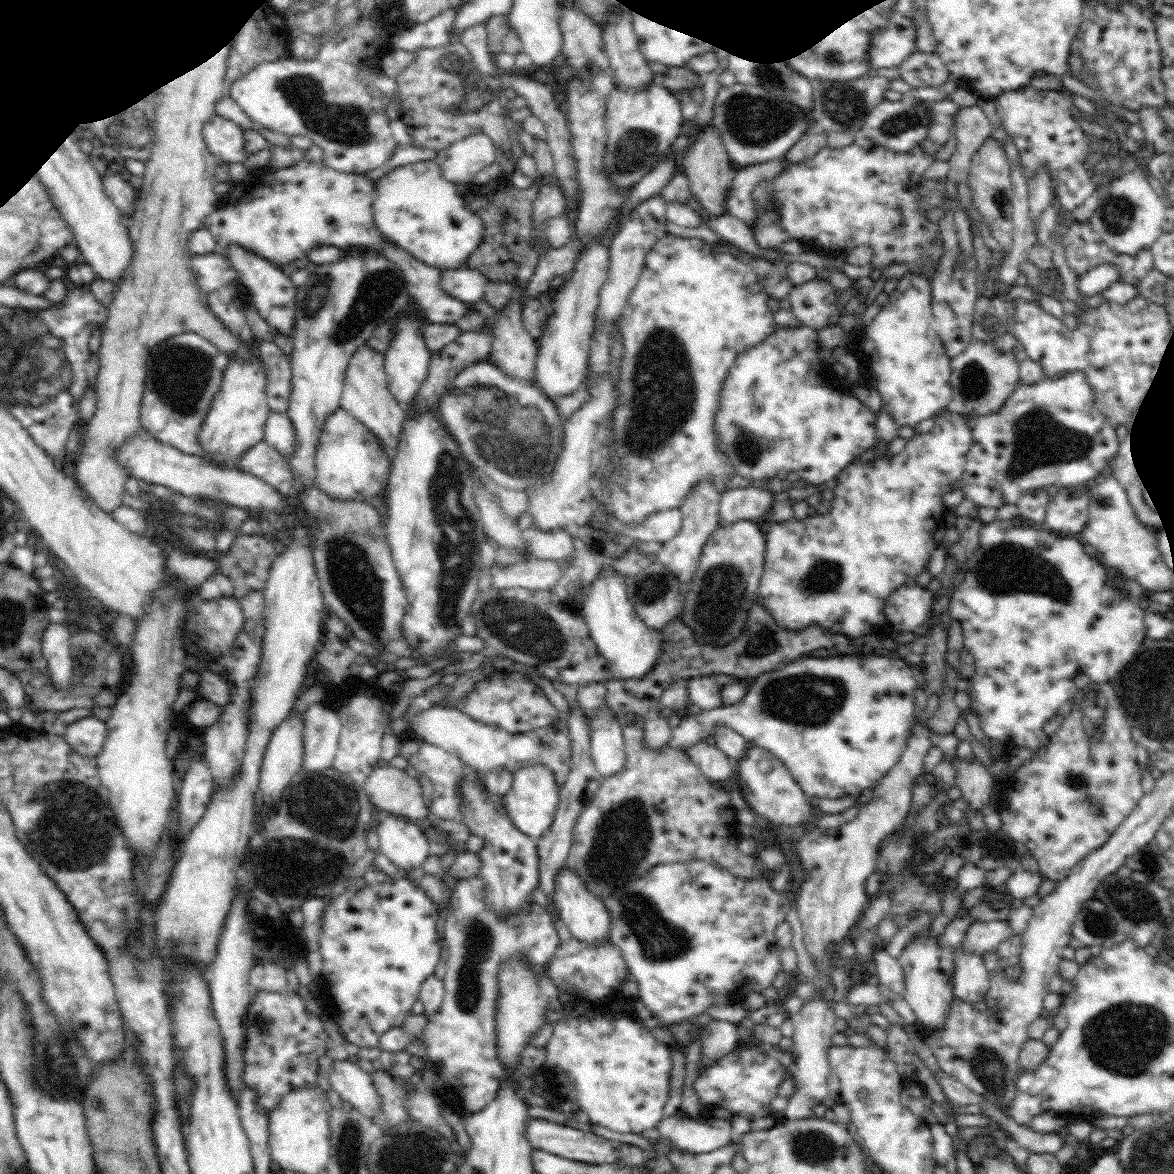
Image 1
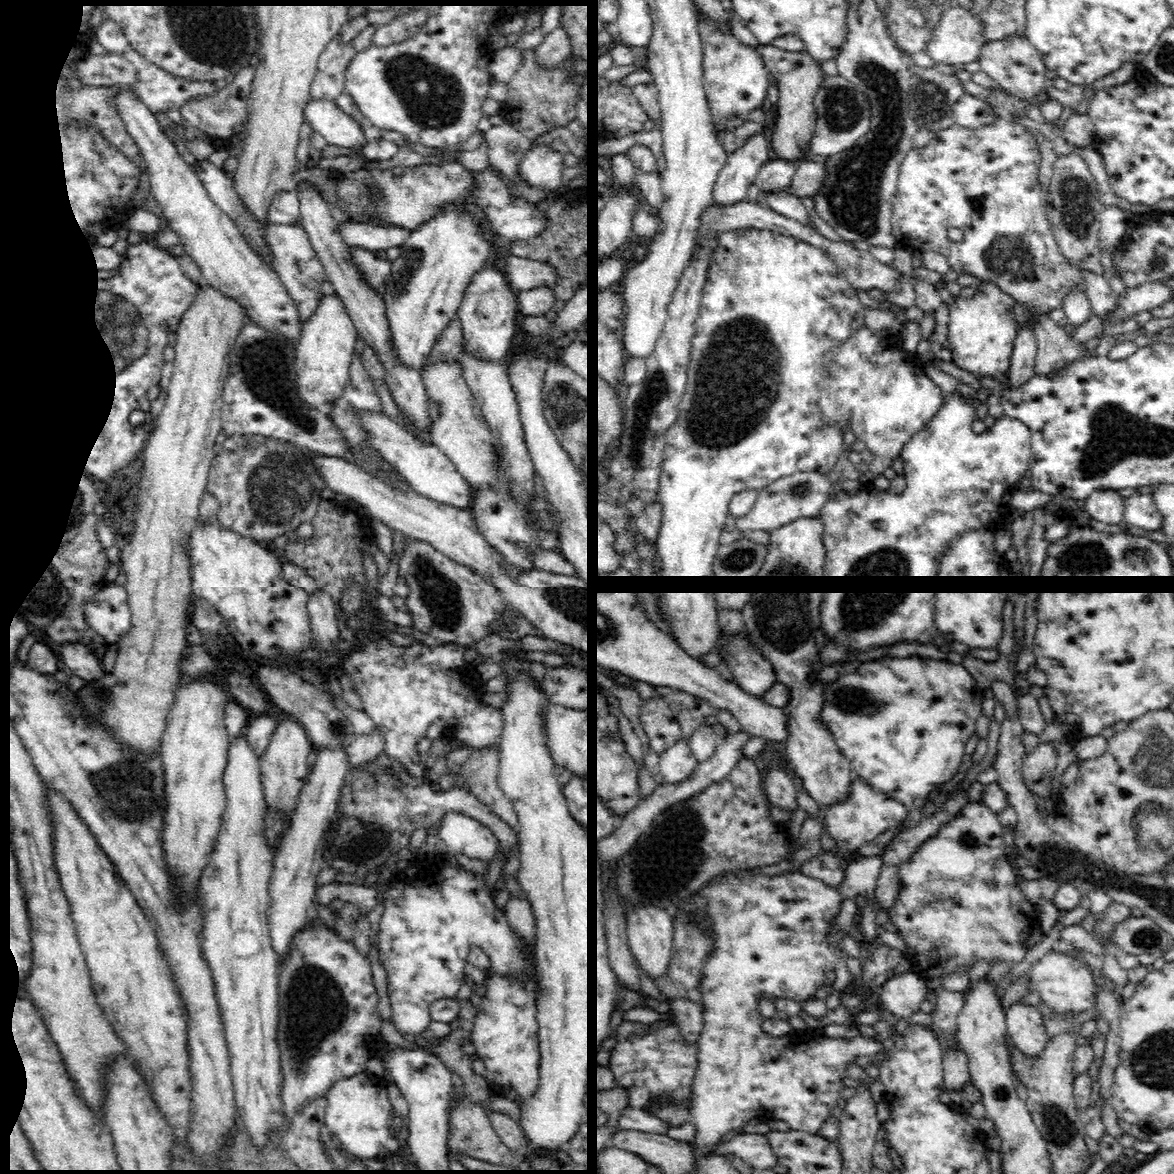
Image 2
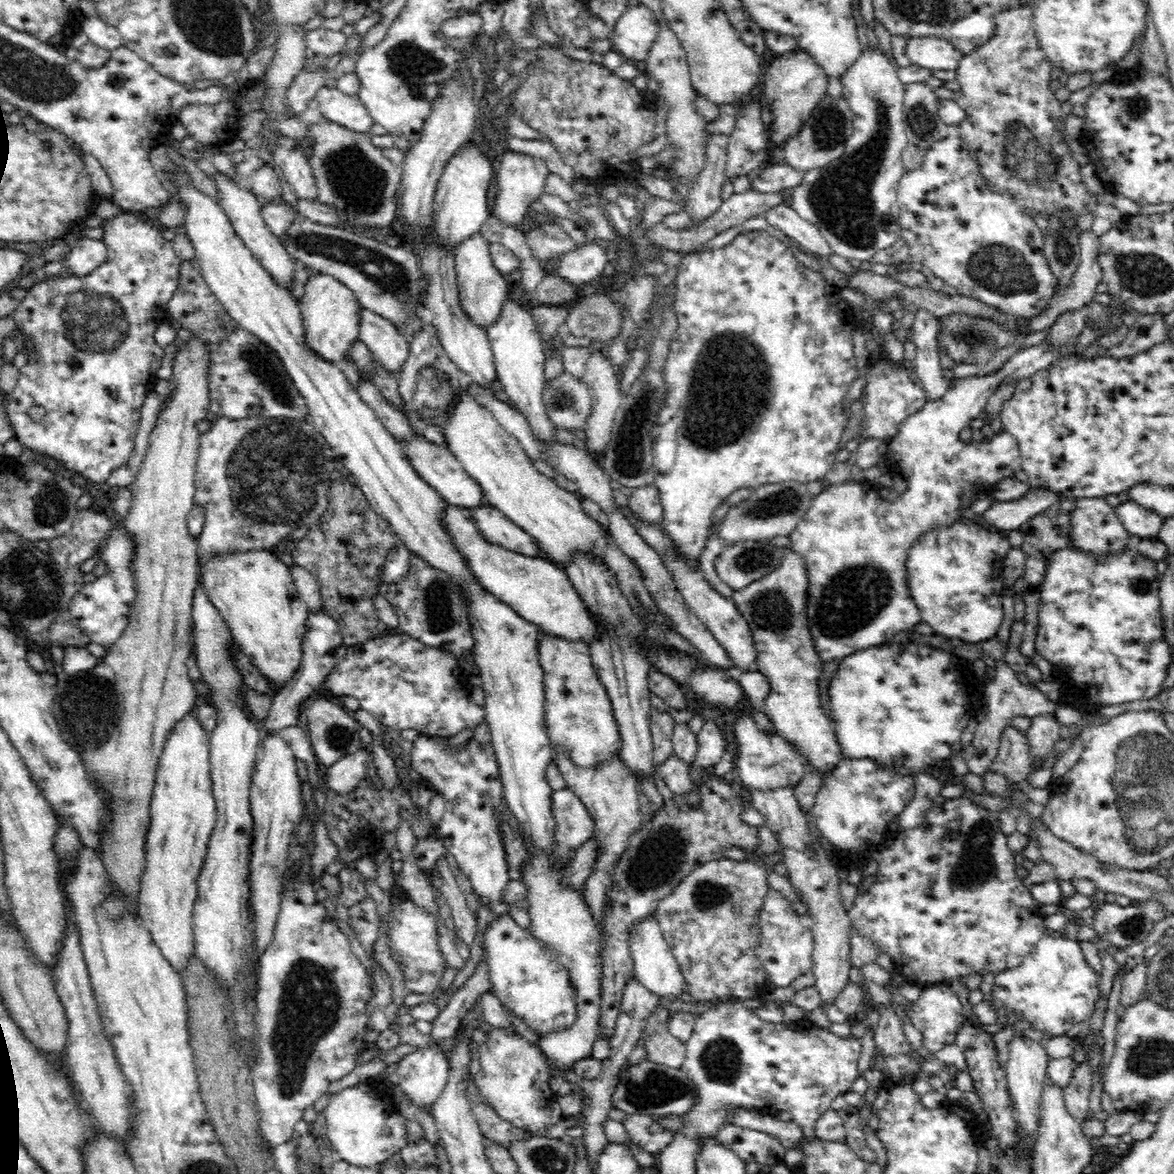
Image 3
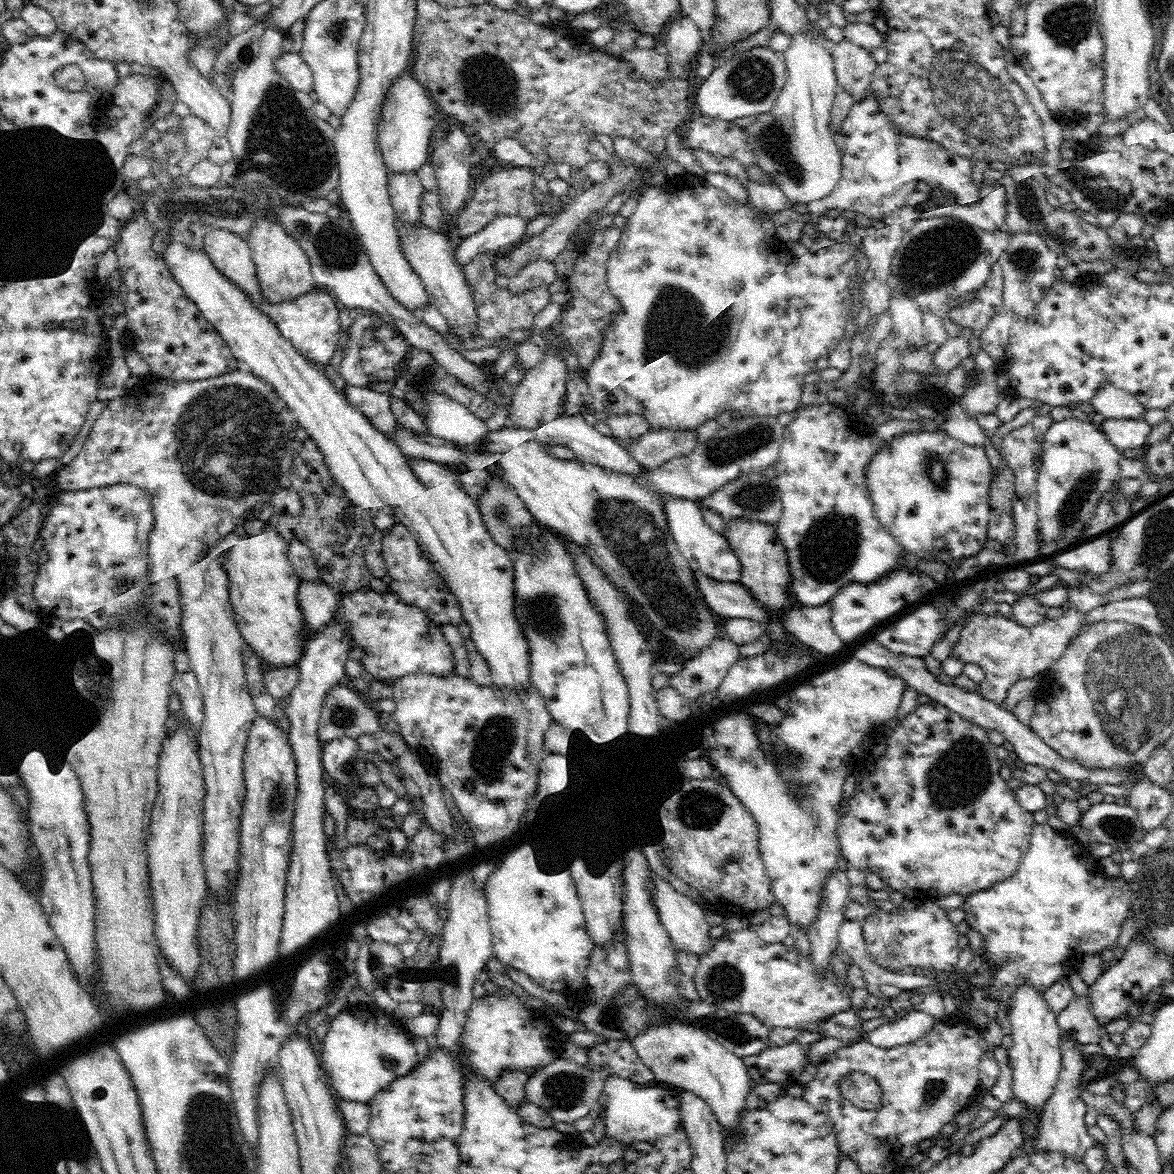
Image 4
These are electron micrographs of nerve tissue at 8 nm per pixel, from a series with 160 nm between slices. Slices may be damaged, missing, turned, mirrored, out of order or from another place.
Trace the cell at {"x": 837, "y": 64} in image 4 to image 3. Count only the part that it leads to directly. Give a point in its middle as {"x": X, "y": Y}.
{"x": 924, "y": 129}

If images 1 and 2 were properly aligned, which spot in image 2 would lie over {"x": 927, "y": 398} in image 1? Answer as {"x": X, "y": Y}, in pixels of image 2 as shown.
{"x": 1007, "y": 390}

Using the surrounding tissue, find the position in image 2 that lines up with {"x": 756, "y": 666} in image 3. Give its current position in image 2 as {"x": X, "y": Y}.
{"x": 761, "y": 675}

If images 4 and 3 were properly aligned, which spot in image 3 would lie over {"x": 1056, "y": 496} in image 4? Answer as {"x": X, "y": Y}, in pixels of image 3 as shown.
{"x": 1071, "y": 576}

